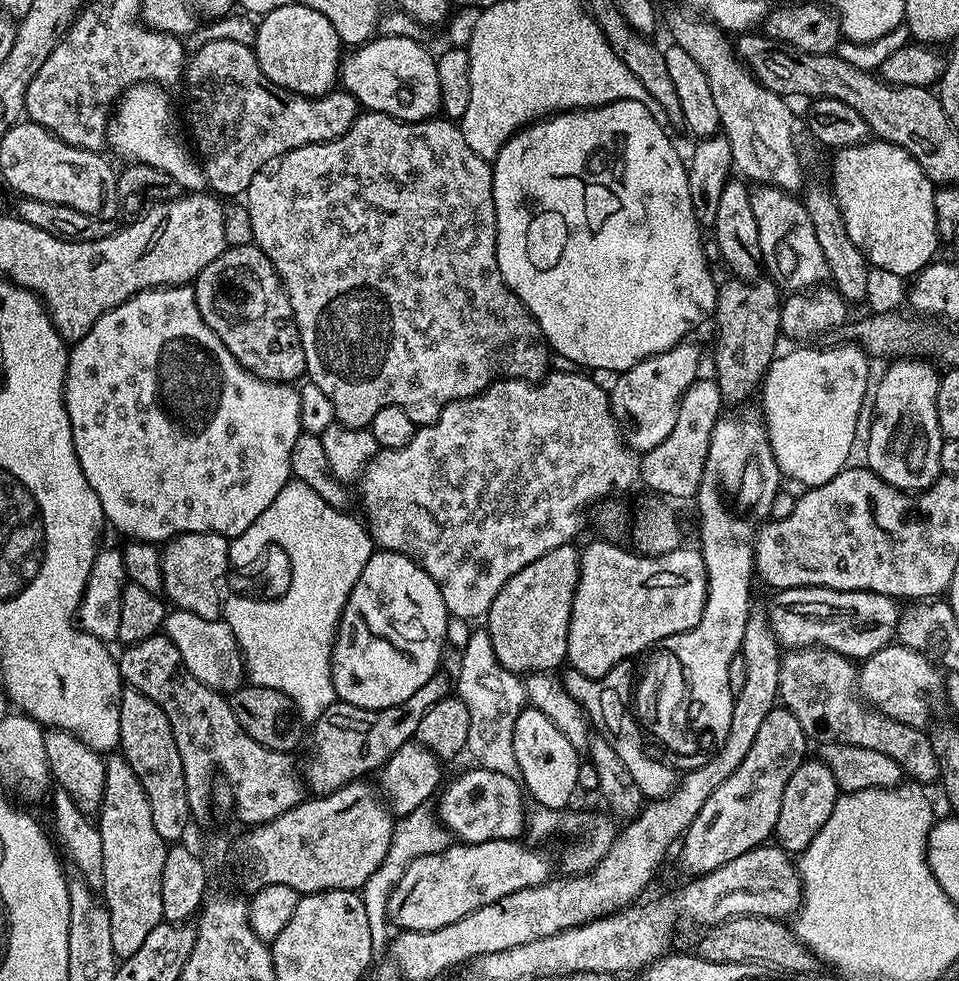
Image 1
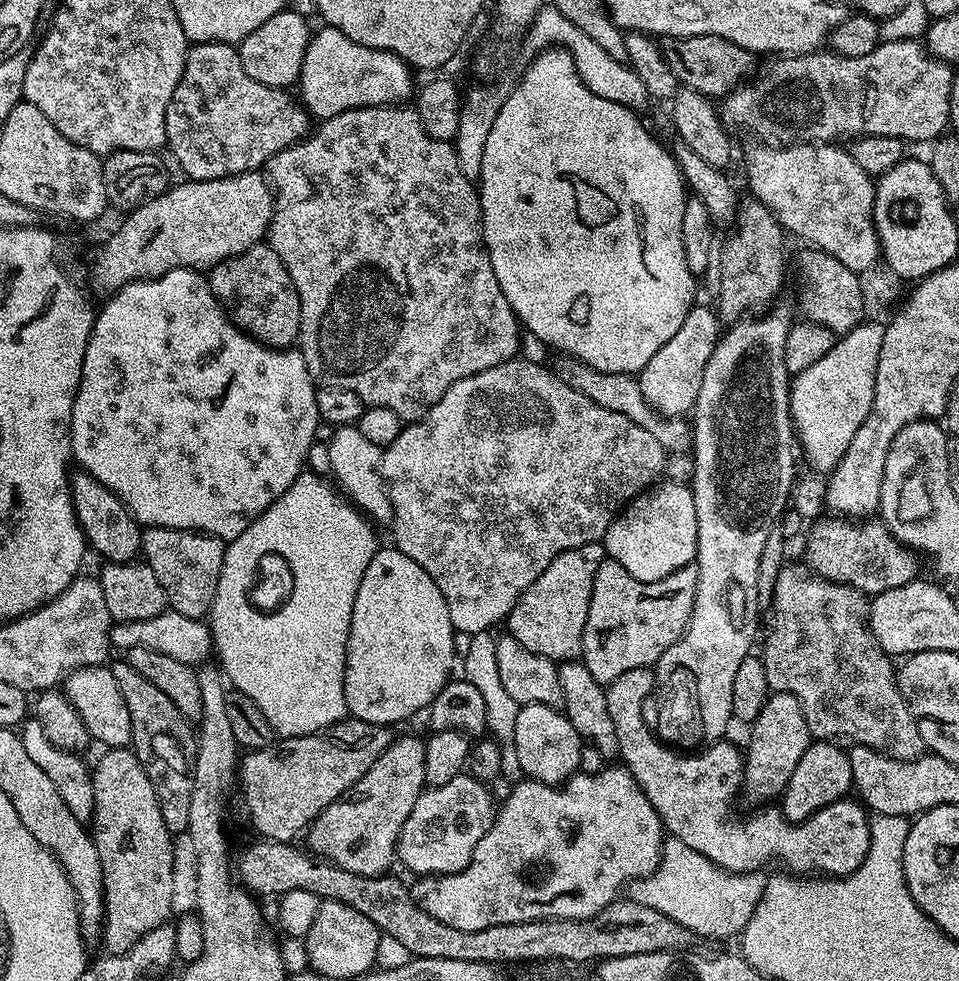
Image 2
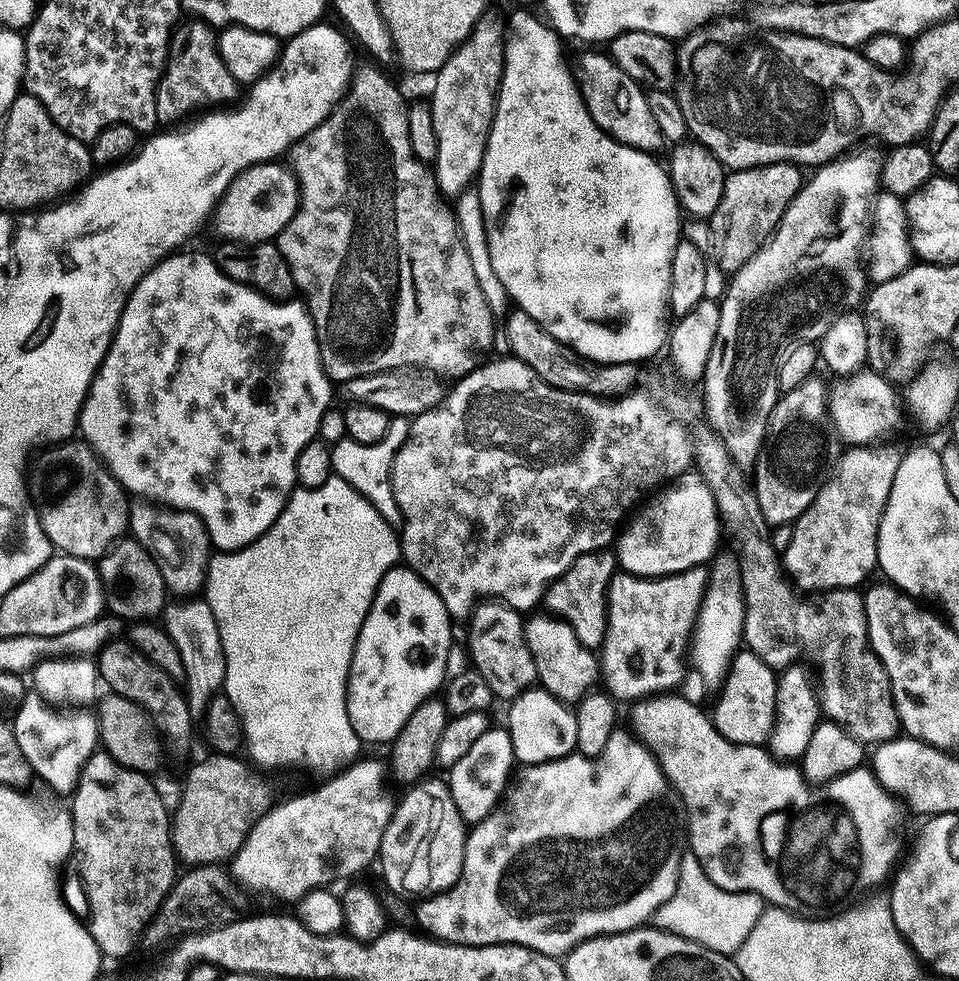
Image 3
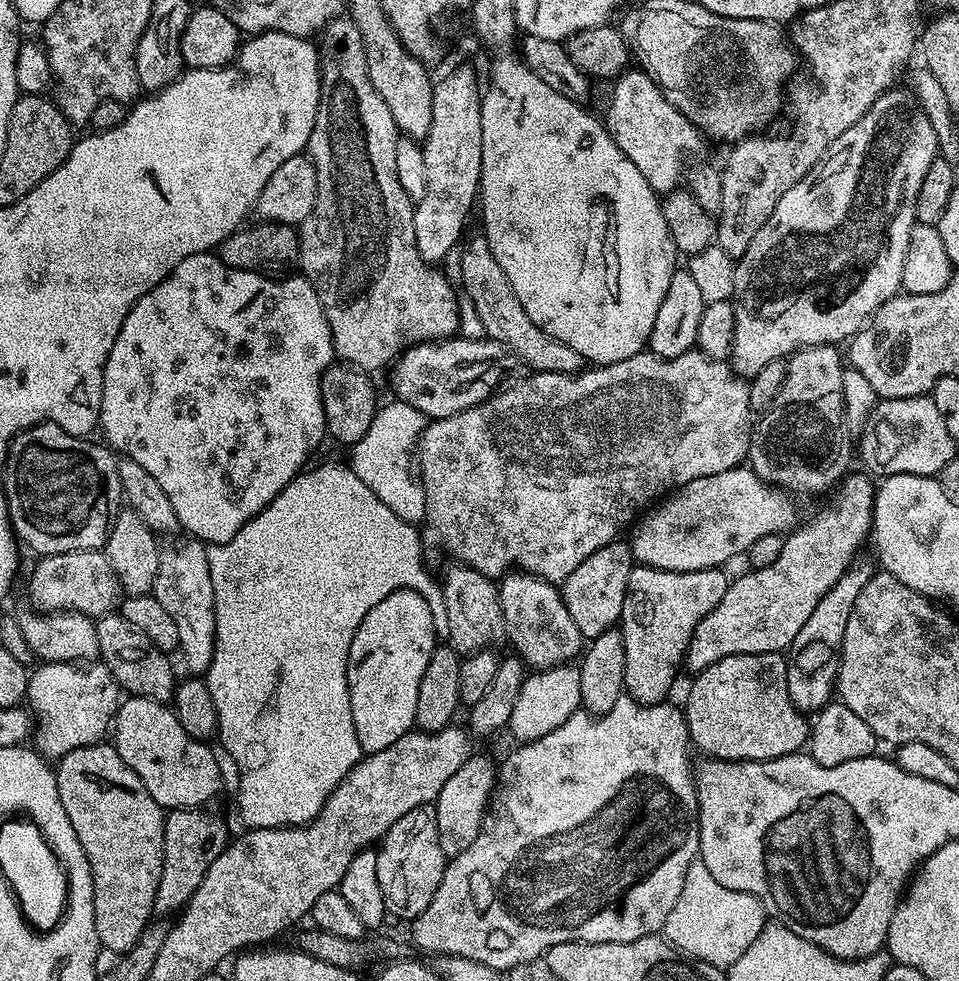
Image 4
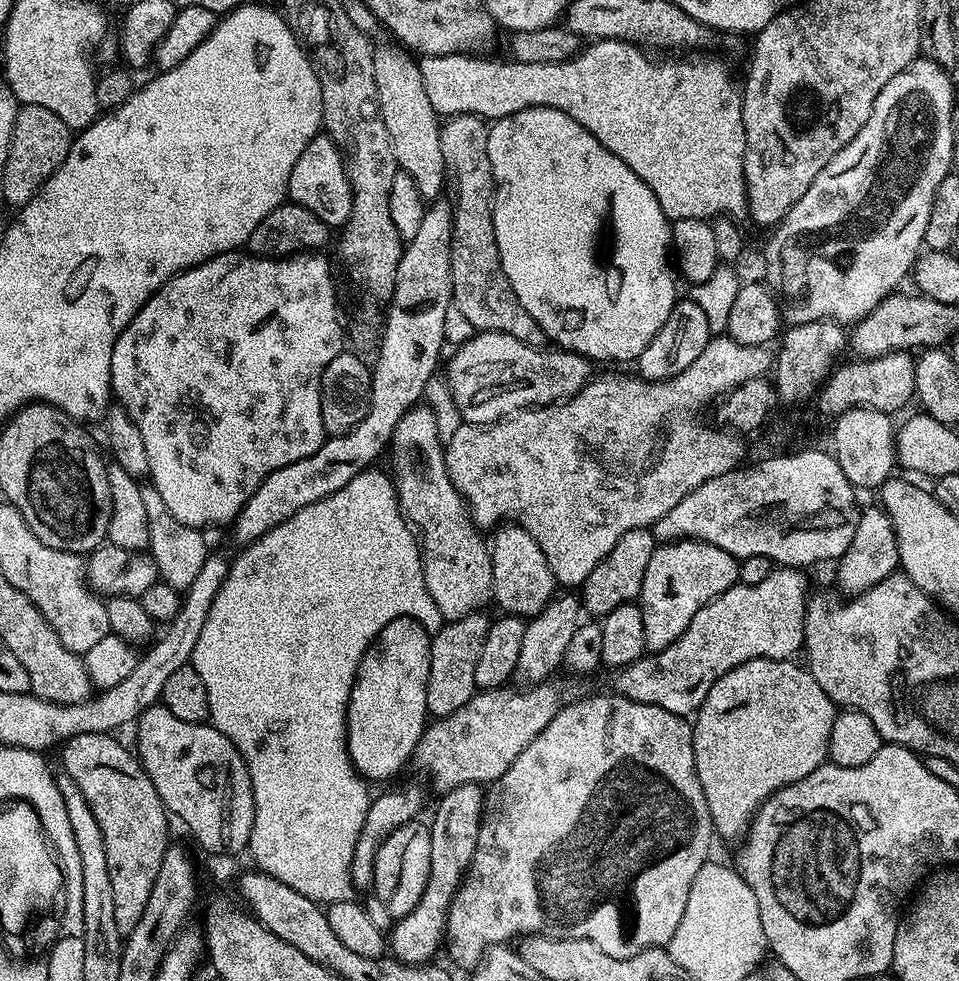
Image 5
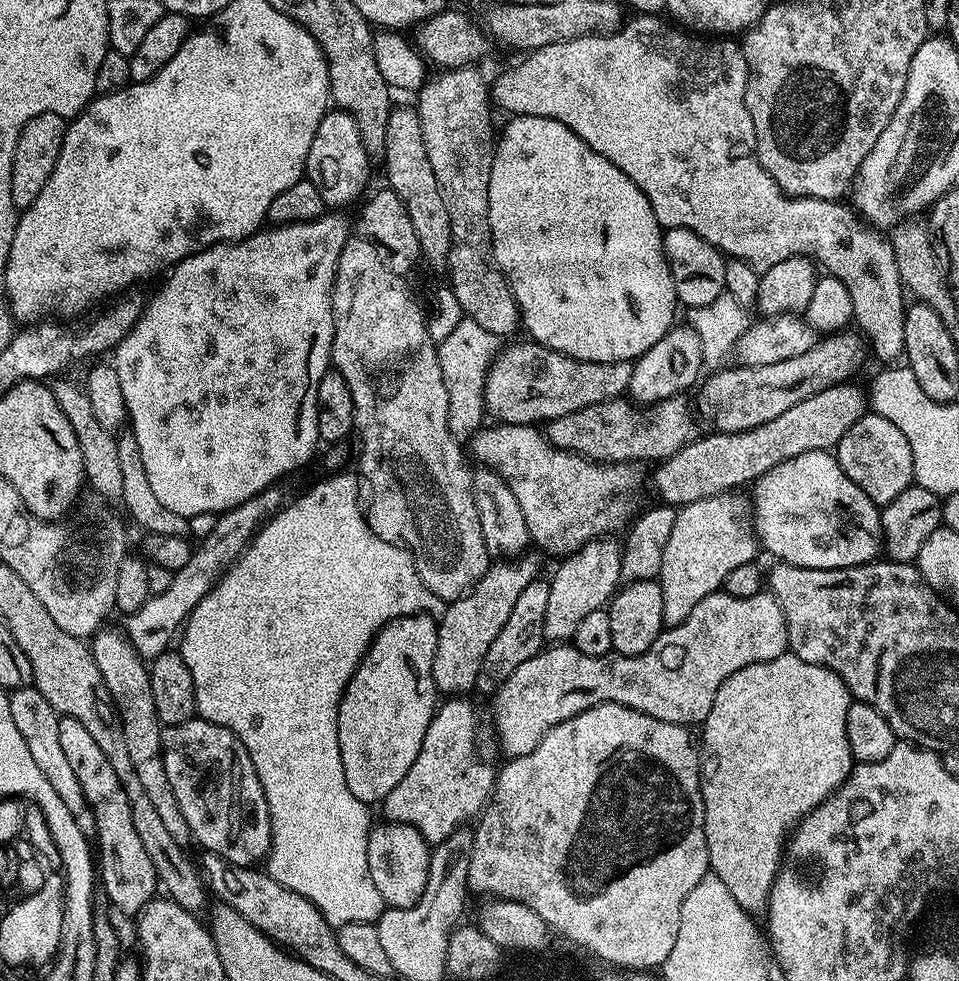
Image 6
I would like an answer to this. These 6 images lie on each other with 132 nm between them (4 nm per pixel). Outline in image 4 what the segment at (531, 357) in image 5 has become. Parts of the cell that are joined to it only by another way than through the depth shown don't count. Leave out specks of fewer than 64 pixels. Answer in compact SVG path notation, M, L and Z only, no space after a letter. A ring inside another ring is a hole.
M487 338L416 342L395 363L396 377L392 380L392 388L396 392L393 393L395 399L416 407L427 418L450 418L475 404L481 404L483 400L489 400L505 383L504 375L511 364L514 360L508 349Z

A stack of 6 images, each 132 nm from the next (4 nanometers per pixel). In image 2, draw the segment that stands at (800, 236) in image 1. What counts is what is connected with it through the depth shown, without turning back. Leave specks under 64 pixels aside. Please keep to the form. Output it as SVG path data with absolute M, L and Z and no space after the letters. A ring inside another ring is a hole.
M804 250L800 256L800 304L804 307L803 315L814 324L821 324L826 330L843 334L857 328L865 319L866 313L859 286L859 275L850 266L842 266L838 258L819 250Z

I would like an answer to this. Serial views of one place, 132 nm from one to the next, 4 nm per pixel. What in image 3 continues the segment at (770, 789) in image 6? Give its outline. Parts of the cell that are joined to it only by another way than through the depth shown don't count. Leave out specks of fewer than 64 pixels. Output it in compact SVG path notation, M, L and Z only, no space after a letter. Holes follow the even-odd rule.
M741 650L732 659L732 665L724 675L724 683L718 689L720 697L710 708L712 724L730 742L735 744L767 745L776 717L777 673L758 654Z

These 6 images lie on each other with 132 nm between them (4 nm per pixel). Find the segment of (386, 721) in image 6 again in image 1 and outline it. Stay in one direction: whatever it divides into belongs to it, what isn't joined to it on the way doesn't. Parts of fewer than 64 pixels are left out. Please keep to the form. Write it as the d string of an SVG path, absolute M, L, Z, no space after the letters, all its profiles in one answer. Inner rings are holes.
M373 551L358 582L354 582L354 590L350 590L350 598L340 615L340 624L336 627L336 640L332 643L332 681L337 701L374 709L389 708L406 702L406 698L410 698L415 692L422 690L422 686L426 686L426 682L430 682L430 678L437 675L439 668L436 667L440 664L440 655L444 652L444 639L448 636L448 623L450 623L450 617L446 610L446 602L442 602L442 594L438 590L434 578L430 578L430 574L426 574L426 570L422 570L409 556L404 556L401 552Z

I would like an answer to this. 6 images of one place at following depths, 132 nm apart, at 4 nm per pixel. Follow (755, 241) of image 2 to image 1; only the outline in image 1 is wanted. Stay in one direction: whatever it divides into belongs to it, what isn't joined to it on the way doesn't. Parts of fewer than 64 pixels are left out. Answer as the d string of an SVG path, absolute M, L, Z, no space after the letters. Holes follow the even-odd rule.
M768 278L755 280L729 279L729 284L721 283L716 294L716 373L714 379L720 399L725 405L740 404L752 396L752 391L761 387L764 373L772 365L777 355L776 339L781 339L780 306L782 303L781 289L777 288Z

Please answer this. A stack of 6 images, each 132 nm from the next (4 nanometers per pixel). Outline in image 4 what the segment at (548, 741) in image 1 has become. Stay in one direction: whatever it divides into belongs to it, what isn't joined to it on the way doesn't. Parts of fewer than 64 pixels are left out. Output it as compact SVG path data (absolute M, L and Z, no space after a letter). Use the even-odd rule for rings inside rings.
M575 663L560 664L556 668L546 668L525 675L522 690L518 692L518 702L514 702L514 714L510 714L507 731L512 732L516 742L537 740L550 730L558 730L570 714L581 707L580 669Z

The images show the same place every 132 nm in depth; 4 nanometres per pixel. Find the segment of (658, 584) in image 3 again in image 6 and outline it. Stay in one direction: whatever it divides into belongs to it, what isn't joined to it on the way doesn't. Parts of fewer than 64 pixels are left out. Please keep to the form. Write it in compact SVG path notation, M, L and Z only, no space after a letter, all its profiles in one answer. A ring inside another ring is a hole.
M739 491L723 492L714 498L683 505L674 518L674 530L662 554L658 583L662 590L662 614L665 625L681 624L712 592L721 591L726 574L757 559L758 541L752 527L752 502Z

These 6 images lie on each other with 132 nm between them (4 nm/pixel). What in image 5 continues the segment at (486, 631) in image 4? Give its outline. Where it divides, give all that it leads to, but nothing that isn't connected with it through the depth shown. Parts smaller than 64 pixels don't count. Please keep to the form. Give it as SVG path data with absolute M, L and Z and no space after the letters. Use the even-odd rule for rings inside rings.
M432 408L408 409L393 430L391 450L390 475L396 485L400 510L420 541L420 561L430 598L438 602L445 621L481 611L483 604L492 600L492 553L446 470L444 444Z

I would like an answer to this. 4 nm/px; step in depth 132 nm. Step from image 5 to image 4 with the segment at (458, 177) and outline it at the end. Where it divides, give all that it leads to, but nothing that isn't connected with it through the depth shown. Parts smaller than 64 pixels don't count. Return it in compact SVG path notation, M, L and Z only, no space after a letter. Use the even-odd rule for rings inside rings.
M482 234L470 236L463 241L459 249L460 280L464 283L463 291L473 300L474 309L482 320L485 337L495 340L497 344L503 344L519 363L521 360L532 372L575 376L576 373L585 371L586 361L582 358L582 354L578 354L578 350L558 342L558 338L550 338L546 330L530 322L522 302L518 302L518 294L514 294L506 274L502 274L502 266L498 266L498 258L494 258L488 239Z

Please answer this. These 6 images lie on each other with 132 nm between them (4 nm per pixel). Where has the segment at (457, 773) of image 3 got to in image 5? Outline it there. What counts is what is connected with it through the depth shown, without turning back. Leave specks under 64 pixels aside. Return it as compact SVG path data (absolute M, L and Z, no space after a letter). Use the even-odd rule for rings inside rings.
M464 783L447 789L438 804L433 820L430 820L431 848L430 874L426 890L419 904L408 915L399 917L388 934L391 955L405 964L423 964L431 961L439 944L445 937L445 922L448 908L454 894L460 888L460 881L476 852L480 816L483 812L485 793L481 785Z

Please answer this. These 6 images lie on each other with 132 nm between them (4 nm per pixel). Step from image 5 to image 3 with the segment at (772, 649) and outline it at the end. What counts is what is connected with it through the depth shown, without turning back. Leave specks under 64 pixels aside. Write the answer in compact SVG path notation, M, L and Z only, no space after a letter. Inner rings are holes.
M890 443L849 447L841 451L817 496L796 519L790 546L786 546L782 554L782 568L797 589L805 588L808 594L819 594L833 588L859 589L860 583L872 571L877 571L878 526L902 455L901 449Z

